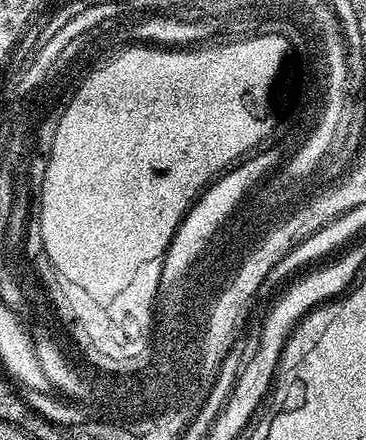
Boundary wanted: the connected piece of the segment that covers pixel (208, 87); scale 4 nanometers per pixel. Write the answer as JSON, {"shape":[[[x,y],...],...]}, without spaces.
{"shape":[[[267,32],[241,38],[234,44],[218,42],[214,48],[203,47],[207,46],[194,47],[194,52],[174,50],[169,46],[157,50],[131,50],[129,56],[115,58],[112,66],[103,66],[93,74],[92,78],[83,84],[81,96],[75,97],[73,104],[63,110],[63,118],[59,118],[41,192],[42,244],[49,244],[53,260],[61,264],[61,272],[65,272],[69,280],[77,280],[77,284],[82,284],[100,300],[113,296],[117,288],[122,288],[132,271],[144,260],[149,260],[149,256],[157,256],[157,252],[166,252],[181,220],[197,203],[198,197],[205,192],[210,181],[220,177],[246,154],[252,153],[252,148],[263,143],[273,132],[273,83],[276,82],[285,59],[290,59],[289,42],[281,35]]]}

